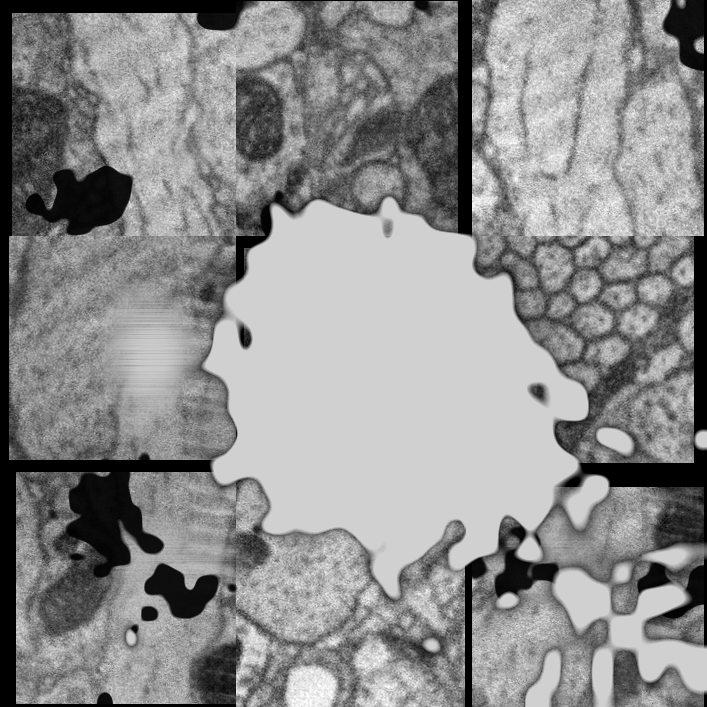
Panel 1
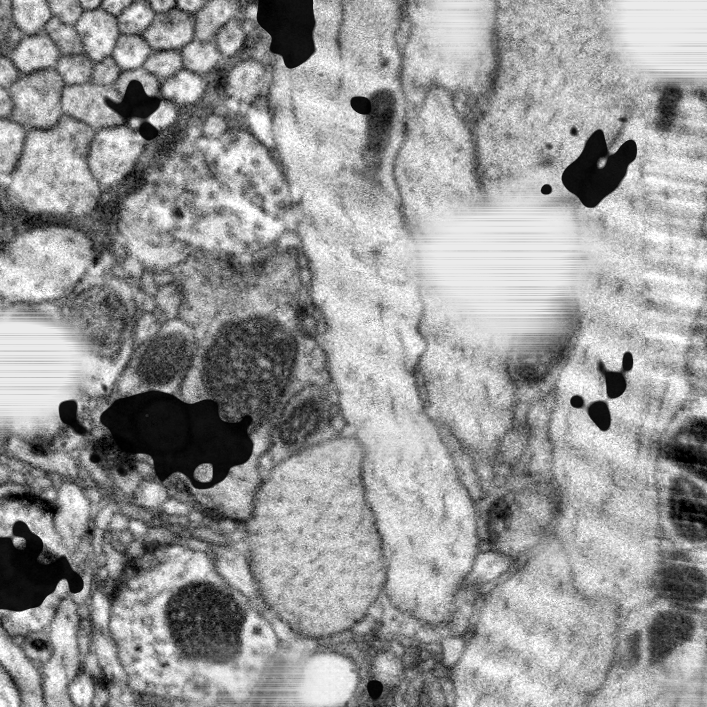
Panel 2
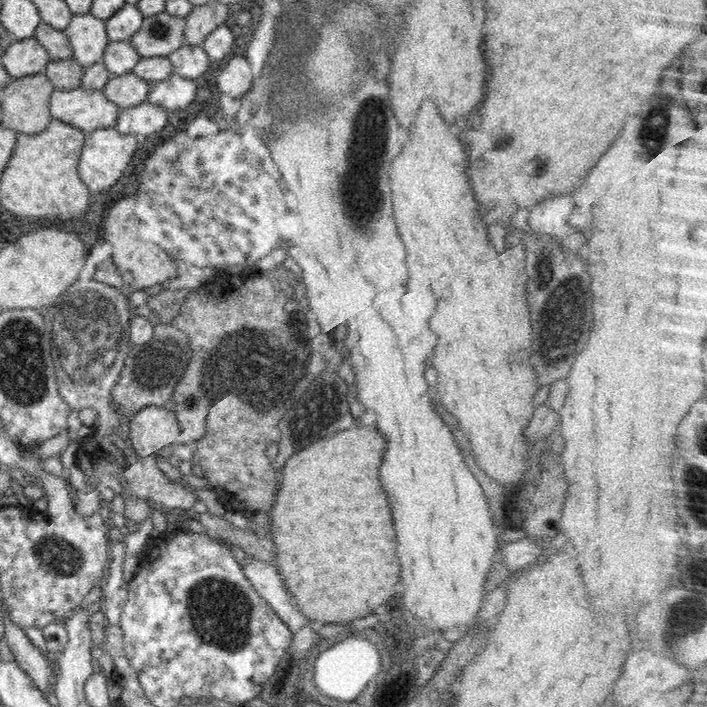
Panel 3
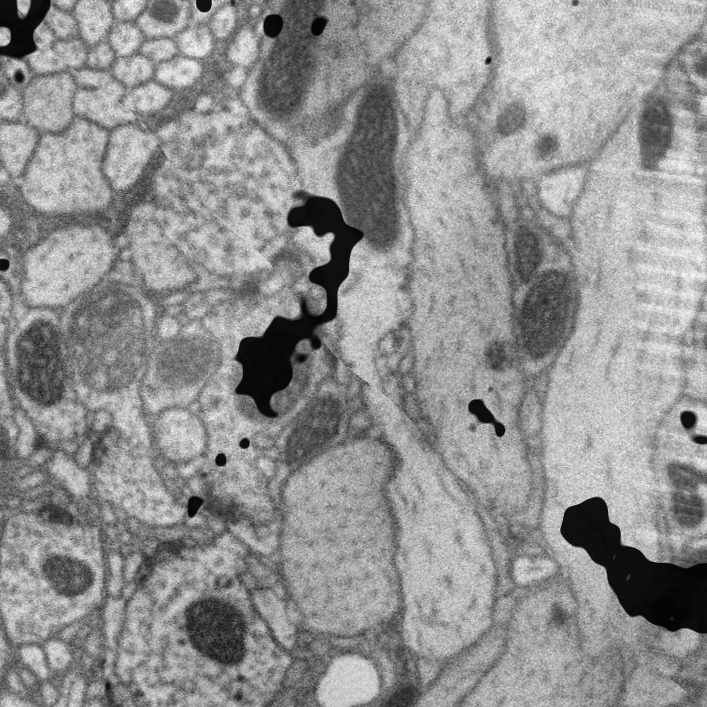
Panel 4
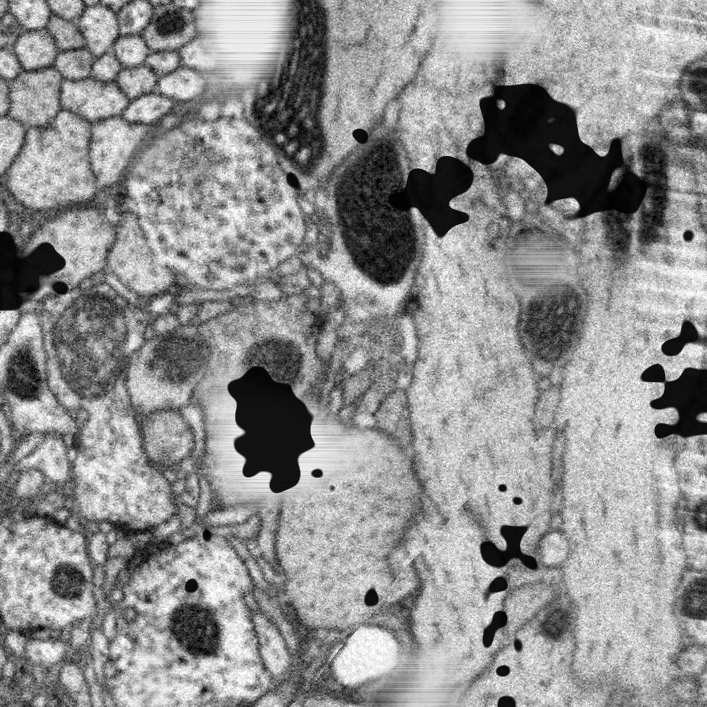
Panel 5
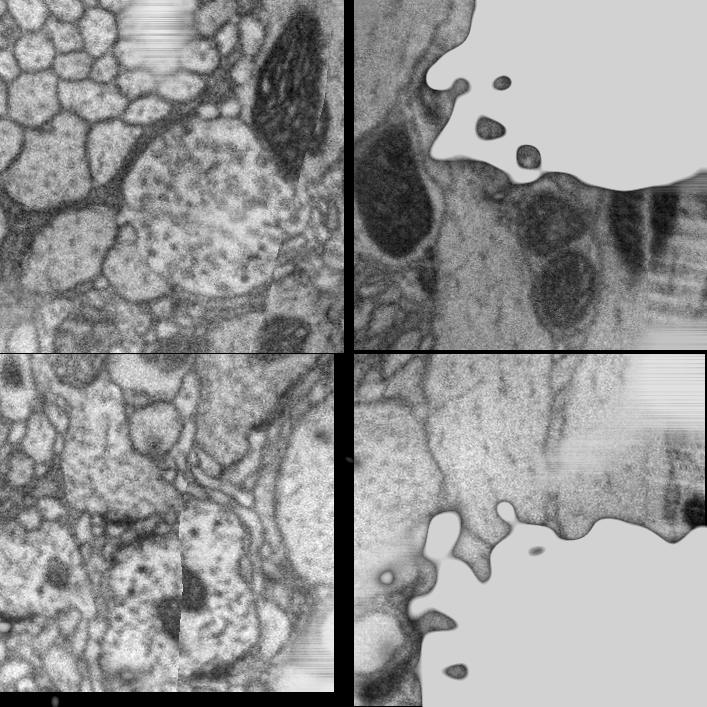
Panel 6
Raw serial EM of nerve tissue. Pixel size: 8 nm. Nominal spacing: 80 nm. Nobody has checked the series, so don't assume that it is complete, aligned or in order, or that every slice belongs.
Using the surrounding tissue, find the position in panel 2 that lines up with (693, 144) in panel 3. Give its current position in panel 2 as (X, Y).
(681, 152)

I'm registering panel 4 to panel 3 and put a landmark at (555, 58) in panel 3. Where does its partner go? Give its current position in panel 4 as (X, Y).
(558, 41)

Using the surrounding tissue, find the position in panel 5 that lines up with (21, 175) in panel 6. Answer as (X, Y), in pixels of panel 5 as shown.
(25, 170)

